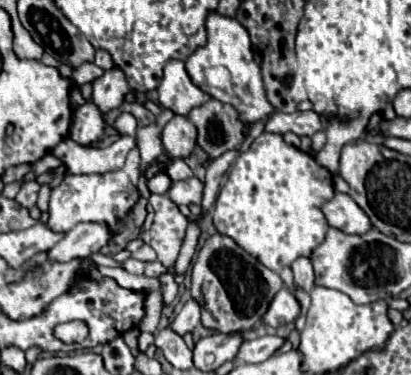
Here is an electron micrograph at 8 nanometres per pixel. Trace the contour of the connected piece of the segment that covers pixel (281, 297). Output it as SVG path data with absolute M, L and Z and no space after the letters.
M282 287L272 299L268 311L264 313L264 321L272 327L282 327L286 323L296 321L298 313L300 313L300 303L296 301L296 297L290 293L288 287Z

